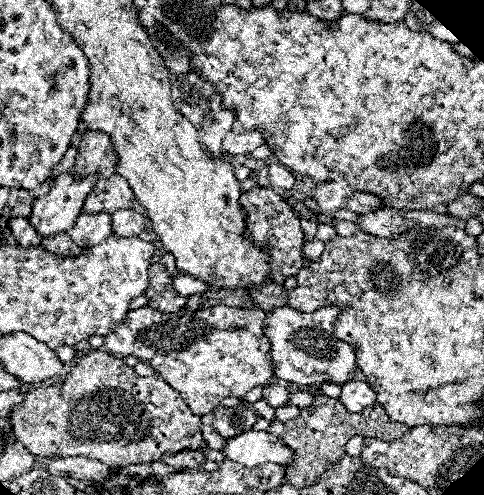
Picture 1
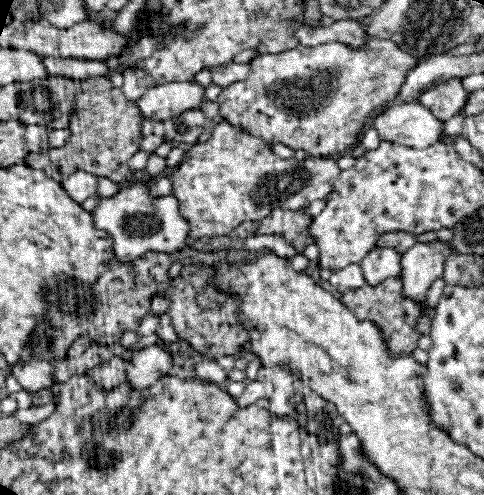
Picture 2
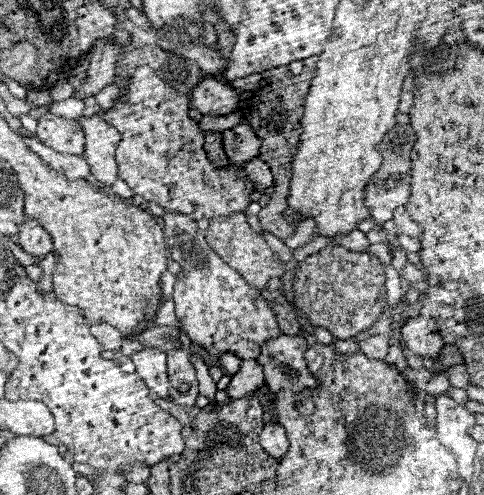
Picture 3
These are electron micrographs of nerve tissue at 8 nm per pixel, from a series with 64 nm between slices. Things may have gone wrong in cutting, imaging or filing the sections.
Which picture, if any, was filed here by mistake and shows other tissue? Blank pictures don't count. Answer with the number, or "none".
none

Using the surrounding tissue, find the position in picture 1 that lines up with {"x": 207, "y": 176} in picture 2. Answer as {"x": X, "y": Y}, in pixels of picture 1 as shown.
{"x": 229, "y": 364}

